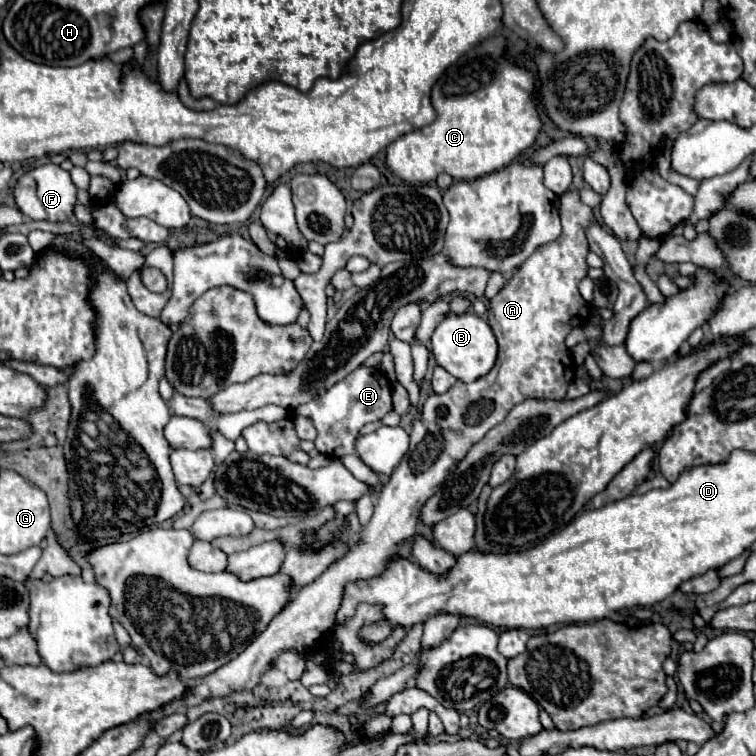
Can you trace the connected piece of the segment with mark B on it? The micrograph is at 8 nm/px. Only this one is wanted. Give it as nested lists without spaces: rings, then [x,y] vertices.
[[[449,314],[433,332],[431,352],[437,364],[443,366],[457,380],[473,382],[493,368],[497,358],[497,340],[491,332],[491,326],[483,318],[475,314]]]

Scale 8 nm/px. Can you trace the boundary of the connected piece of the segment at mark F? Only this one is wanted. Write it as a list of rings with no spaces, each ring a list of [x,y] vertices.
[[[43,164],[29,172],[25,172],[15,184],[15,204],[17,208],[29,216],[31,220],[49,220],[49,222],[65,222],[73,214],[73,206],[77,204],[77,188],[71,182],[69,172],[55,164]]]

